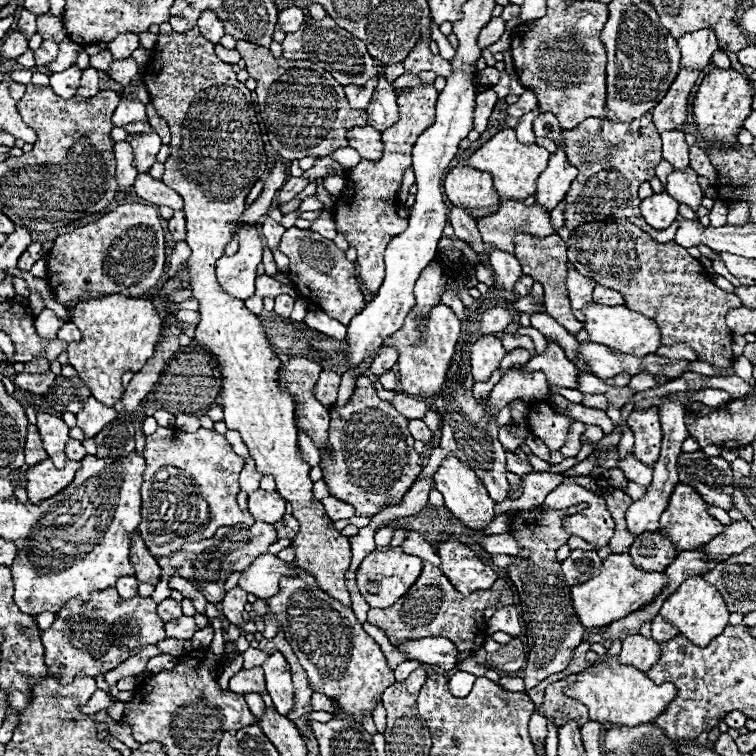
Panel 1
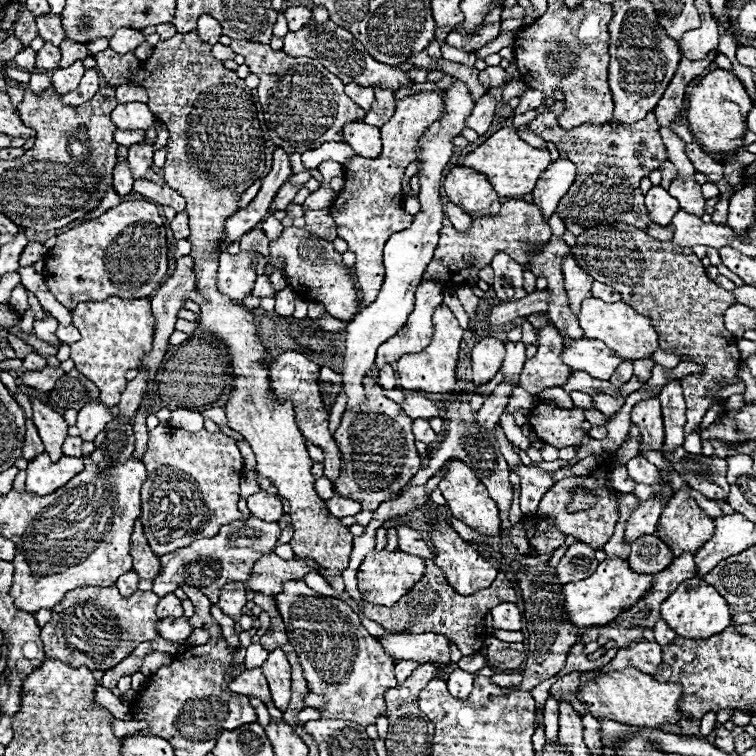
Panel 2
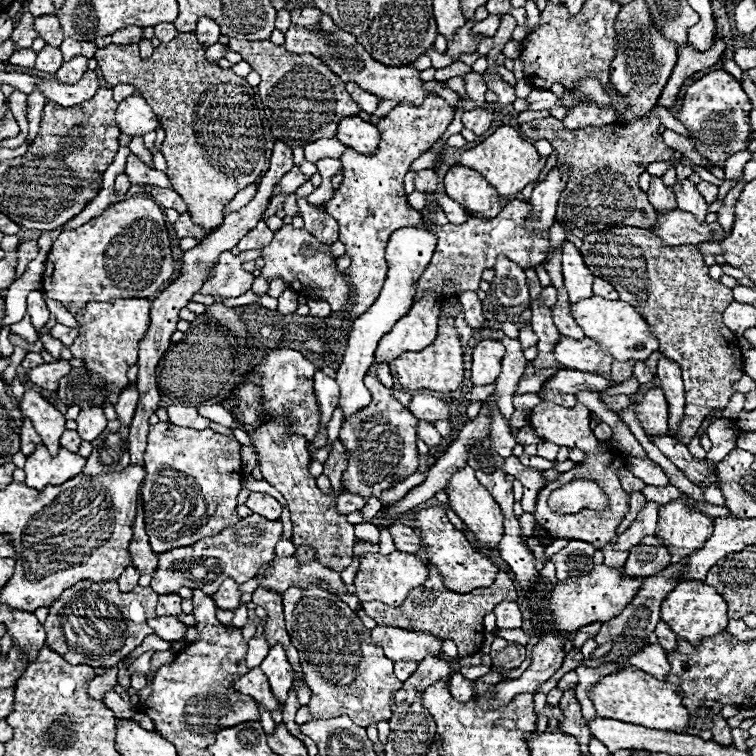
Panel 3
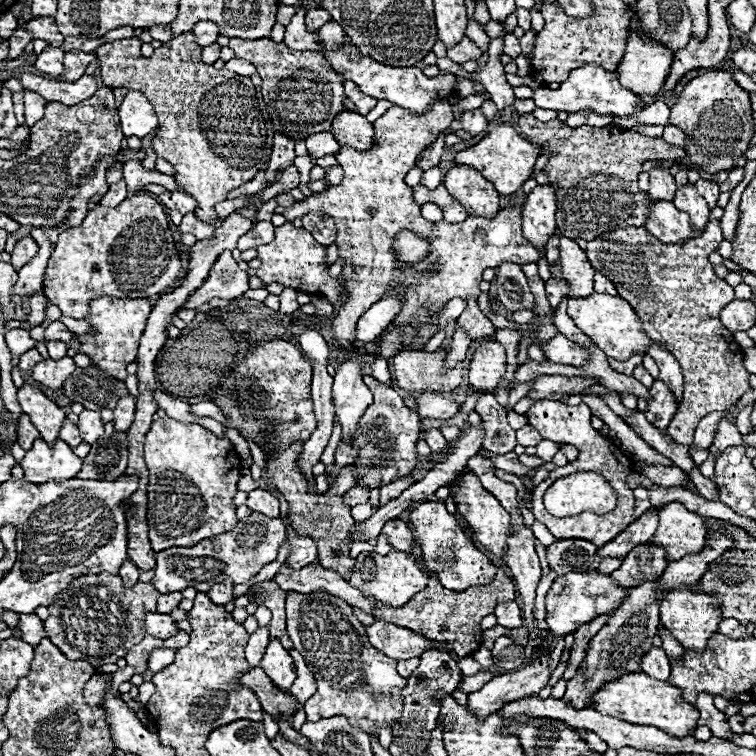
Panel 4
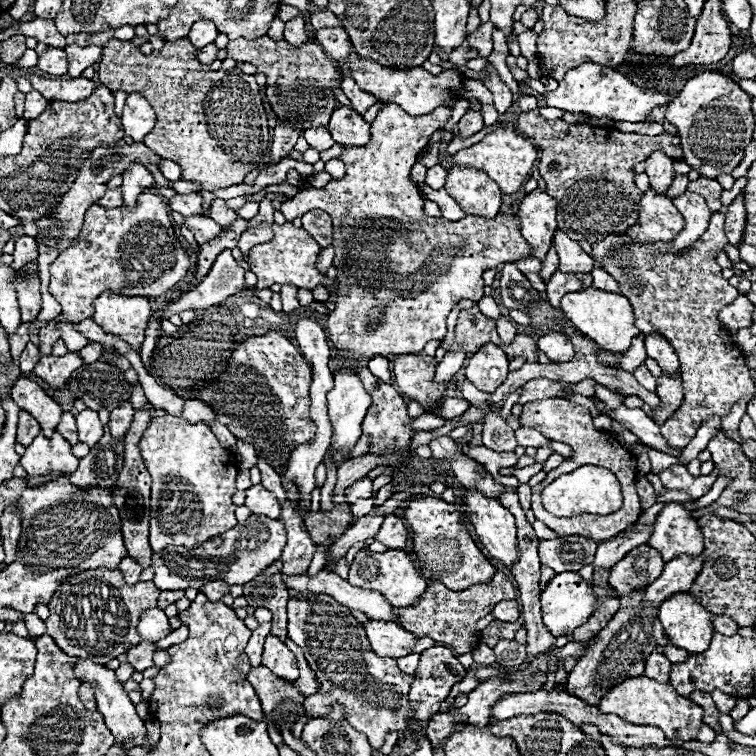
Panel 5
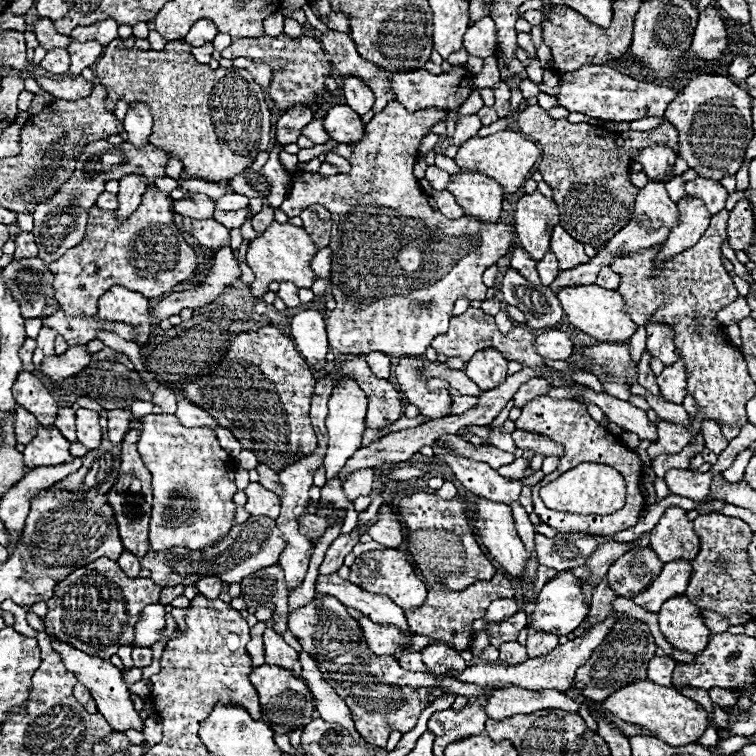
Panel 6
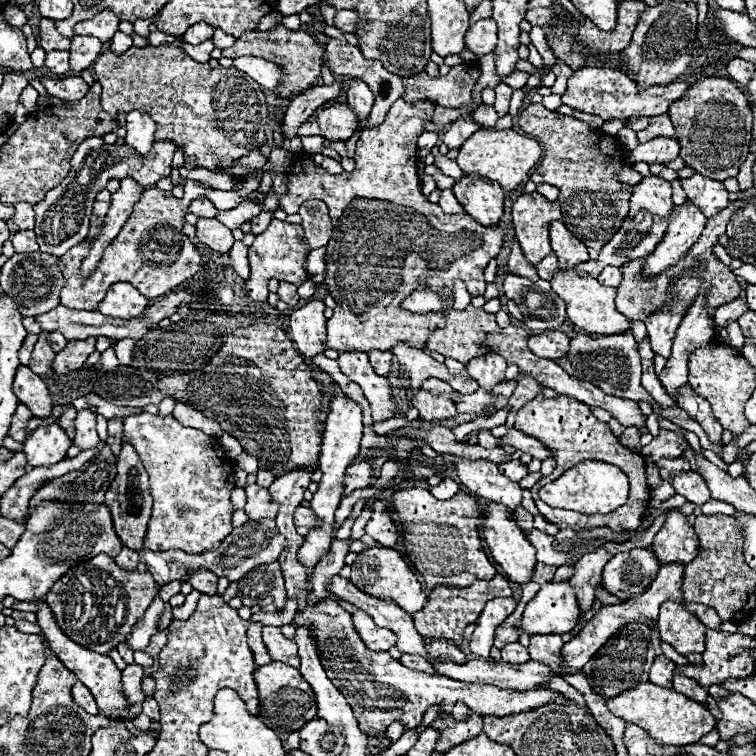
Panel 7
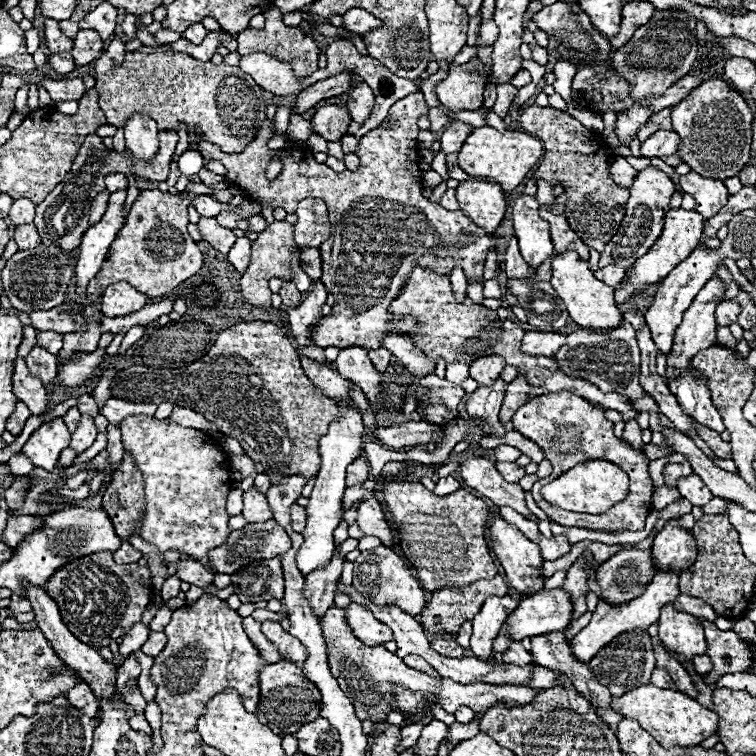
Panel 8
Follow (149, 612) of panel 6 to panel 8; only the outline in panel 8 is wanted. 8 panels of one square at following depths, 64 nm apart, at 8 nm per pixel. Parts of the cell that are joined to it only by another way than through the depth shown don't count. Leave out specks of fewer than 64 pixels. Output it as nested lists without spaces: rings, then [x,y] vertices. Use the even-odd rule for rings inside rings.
[[[136,622],[124,636],[122,644],[118,646],[118,656],[122,658],[128,658],[132,652],[140,650],[144,646],[144,642],[148,640],[148,634],[150,634],[150,628],[144,626],[142,622]]]

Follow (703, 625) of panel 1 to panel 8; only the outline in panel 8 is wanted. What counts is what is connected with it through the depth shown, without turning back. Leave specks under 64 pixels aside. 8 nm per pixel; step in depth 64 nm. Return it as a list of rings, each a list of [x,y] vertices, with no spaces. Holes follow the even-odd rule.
[[[666,604],[660,612],[658,638],[668,650],[672,650],[684,660],[706,654],[704,630],[698,618],[676,610],[672,604]]]

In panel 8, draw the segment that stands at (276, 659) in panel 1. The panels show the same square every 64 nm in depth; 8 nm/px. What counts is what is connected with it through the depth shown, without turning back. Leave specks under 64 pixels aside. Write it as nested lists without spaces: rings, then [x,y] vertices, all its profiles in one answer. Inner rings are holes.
[[[266,620],[262,622],[262,632],[278,646],[280,654],[286,658],[286,660],[294,660],[298,666],[306,660],[308,656],[308,650],[304,644],[300,644],[298,638],[294,638],[292,634],[288,634],[280,622],[272,622],[272,620]]]

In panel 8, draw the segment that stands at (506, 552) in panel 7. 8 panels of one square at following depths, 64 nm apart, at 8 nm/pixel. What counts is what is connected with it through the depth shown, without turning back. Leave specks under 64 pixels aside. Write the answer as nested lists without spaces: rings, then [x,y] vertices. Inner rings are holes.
[[[494,516],[492,522],[488,522],[488,536],[490,536],[490,544],[492,550],[496,552],[496,558],[500,560],[504,572],[506,572],[506,580],[512,588],[516,588],[516,592],[520,594],[534,594],[540,592],[544,588],[544,578],[540,574],[540,566],[542,566],[542,554],[538,552],[538,544],[526,540],[526,536],[522,536],[522,532],[518,528],[512,528],[512,524],[504,522],[500,516]]]

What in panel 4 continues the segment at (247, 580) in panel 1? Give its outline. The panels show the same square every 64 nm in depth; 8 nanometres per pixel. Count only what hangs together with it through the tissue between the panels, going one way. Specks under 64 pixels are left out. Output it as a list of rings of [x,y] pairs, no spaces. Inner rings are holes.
[[[284,564],[280,568],[280,572],[274,576],[274,580],[286,592],[294,590],[294,592],[300,592],[300,594],[308,594],[308,592],[314,592],[314,590],[322,590],[322,592],[328,592],[330,596],[338,596],[340,600],[348,602],[352,608],[360,608],[368,614],[374,614],[374,610],[376,610],[374,604],[378,600],[374,596],[364,596],[358,588],[350,586],[336,572],[326,570],[322,566],[310,564],[308,568],[302,568],[300,572],[294,572],[294,570],[288,568],[288,564]]]

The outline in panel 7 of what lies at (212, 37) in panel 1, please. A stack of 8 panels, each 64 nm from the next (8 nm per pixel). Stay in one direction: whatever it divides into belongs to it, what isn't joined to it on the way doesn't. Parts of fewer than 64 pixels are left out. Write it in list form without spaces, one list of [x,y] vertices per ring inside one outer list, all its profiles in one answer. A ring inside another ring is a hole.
[[[198,22],[198,24],[194,24],[194,26],[190,26],[186,30],[184,42],[188,42],[188,44],[202,44],[204,40],[212,38],[212,34],[214,34],[214,26],[210,26],[206,22]]]

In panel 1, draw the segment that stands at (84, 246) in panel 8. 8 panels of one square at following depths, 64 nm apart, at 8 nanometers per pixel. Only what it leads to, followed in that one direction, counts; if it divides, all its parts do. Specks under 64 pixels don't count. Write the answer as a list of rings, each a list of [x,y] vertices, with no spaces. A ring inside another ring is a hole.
[[[156,132],[152,134],[142,134],[142,136],[132,136],[128,138],[128,144],[134,150],[134,166],[138,168],[140,174],[146,174],[152,164],[156,162],[156,154],[160,150],[160,136]]]

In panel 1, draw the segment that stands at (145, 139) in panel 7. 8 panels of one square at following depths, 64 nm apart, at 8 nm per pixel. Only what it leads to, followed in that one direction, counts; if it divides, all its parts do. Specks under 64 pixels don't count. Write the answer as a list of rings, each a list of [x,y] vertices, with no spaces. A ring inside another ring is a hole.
[[[120,100],[118,108],[112,114],[114,126],[128,126],[134,122],[146,122],[146,106],[138,100]]]

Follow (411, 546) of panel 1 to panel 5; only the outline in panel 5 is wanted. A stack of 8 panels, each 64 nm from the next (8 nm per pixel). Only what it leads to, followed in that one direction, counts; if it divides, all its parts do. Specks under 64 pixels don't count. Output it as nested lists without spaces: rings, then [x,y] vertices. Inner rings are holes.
[[[386,516],[380,530],[376,532],[374,540],[382,542],[390,550],[400,550],[400,548],[406,546],[408,528],[402,524],[402,520],[398,516]]]

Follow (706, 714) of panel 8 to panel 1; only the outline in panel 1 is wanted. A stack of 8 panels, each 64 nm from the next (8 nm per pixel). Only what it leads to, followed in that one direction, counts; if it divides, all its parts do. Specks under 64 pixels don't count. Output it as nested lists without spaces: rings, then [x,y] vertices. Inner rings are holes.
[[[610,658],[608,662],[594,664],[578,674],[578,680],[566,688],[566,694],[578,702],[582,702],[590,710],[590,720],[596,722],[612,722],[622,726],[638,726],[652,724],[676,696],[674,684],[654,684],[644,672],[634,666],[618,664],[618,658]]]

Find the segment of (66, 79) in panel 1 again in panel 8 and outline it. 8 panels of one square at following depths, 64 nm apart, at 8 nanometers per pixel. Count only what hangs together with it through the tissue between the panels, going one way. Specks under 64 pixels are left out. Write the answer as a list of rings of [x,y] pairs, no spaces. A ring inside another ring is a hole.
[[[80,30],[78,36],[74,38],[72,56],[74,56],[78,66],[86,66],[86,64],[98,60],[98,56],[102,54],[102,48],[104,48],[104,42],[98,36],[98,32],[94,32],[94,30]]]

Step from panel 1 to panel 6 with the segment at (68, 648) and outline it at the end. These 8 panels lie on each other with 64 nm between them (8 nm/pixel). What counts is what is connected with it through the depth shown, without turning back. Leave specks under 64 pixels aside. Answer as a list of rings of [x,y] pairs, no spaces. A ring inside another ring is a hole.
[[[98,558],[66,576],[46,602],[46,632],[74,648],[108,660],[120,646],[134,644],[134,626],[148,604],[158,602],[160,588],[150,578],[128,578],[116,562]]]

